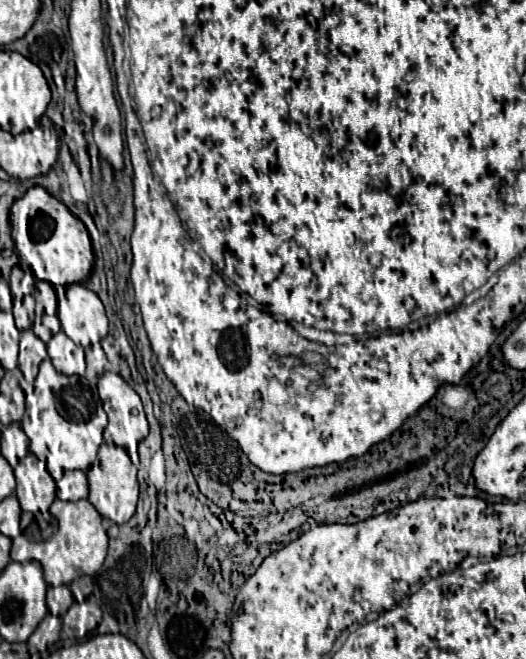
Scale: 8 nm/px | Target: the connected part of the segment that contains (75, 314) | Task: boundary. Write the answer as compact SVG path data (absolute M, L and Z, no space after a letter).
M76 283L66 287L66 299L70 305L70 323L64 325L66 335L82 347L88 343L100 343L108 333L108 319L98 295Z

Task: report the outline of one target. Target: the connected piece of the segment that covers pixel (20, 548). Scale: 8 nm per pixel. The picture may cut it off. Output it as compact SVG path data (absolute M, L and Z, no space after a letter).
M54 499L50 505L50 515L56 519L58 527L52 533L50 539L42 541L32 541L23 532L12 540L10 558L12 561L24 563L30 560L37 560L44 569L44 579L48 585L70 585L72 579L82 577L82 575L94 575L106 557L108 549L108 537L102 527L102 517L100 513L88 503L86 499L82 501L60 501Z

